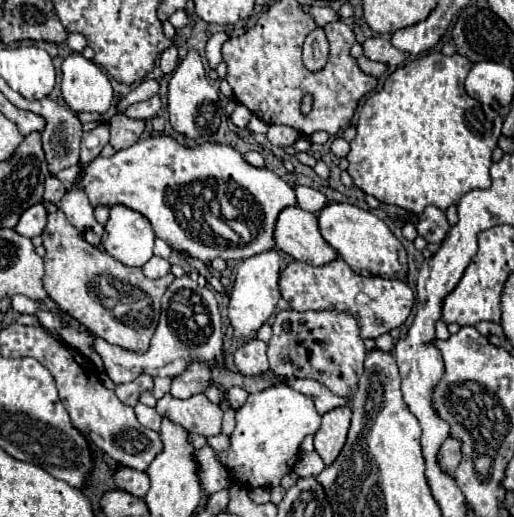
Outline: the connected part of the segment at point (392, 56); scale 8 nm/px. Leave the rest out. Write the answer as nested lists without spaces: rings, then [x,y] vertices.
[[[371,37],[363,43],[363,49],[365,49],[365,55],[371,59],[371,61],[381,61],[381,63],[387,63],[391,67],[397,67],[401,65],[409,53],[403,53],[399,49],[395,49],[391,45],[389,39],[385,37]]]

